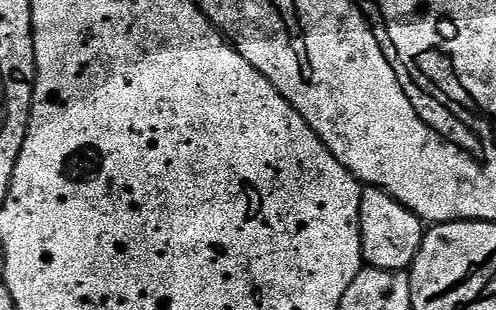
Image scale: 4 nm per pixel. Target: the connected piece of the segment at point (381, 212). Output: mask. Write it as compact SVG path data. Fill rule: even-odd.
M367 186L361 196L359 227L363 260L372 270L406 271L415 262L425 233L425 223L422 218L418 218L394 196L385 193L384 190L378 190L376 186Z

